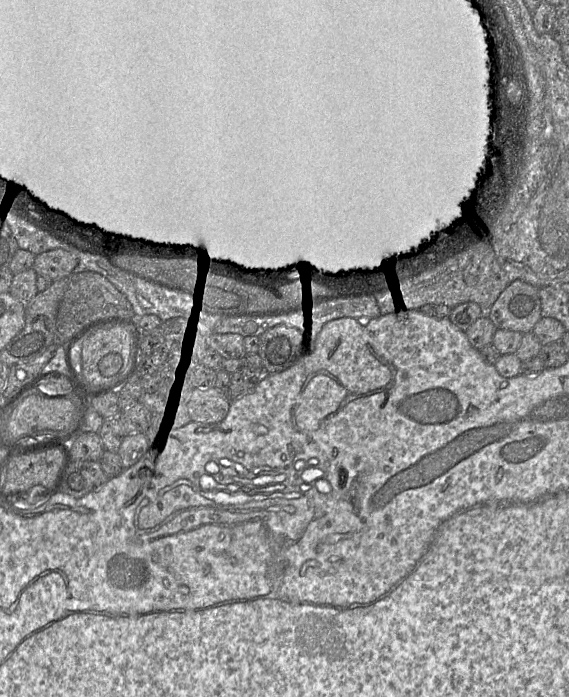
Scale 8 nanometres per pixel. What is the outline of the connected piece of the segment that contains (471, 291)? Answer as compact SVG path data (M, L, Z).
M488 240L467 248L431 271L399 283L389 291L376 293L376 298L381 315L399 310L419 310L429 304L441 304L453 309L462 303L473 302L489 309L510 283Z

